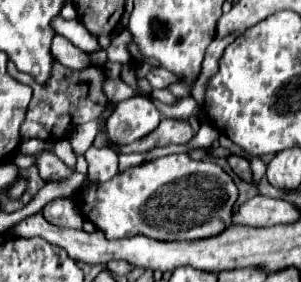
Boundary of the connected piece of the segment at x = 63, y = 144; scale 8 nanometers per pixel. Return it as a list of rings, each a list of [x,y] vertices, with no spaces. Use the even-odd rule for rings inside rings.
[[[68,139],[55,142],[53,151],[67,166],[75,168],[76,157]]]

